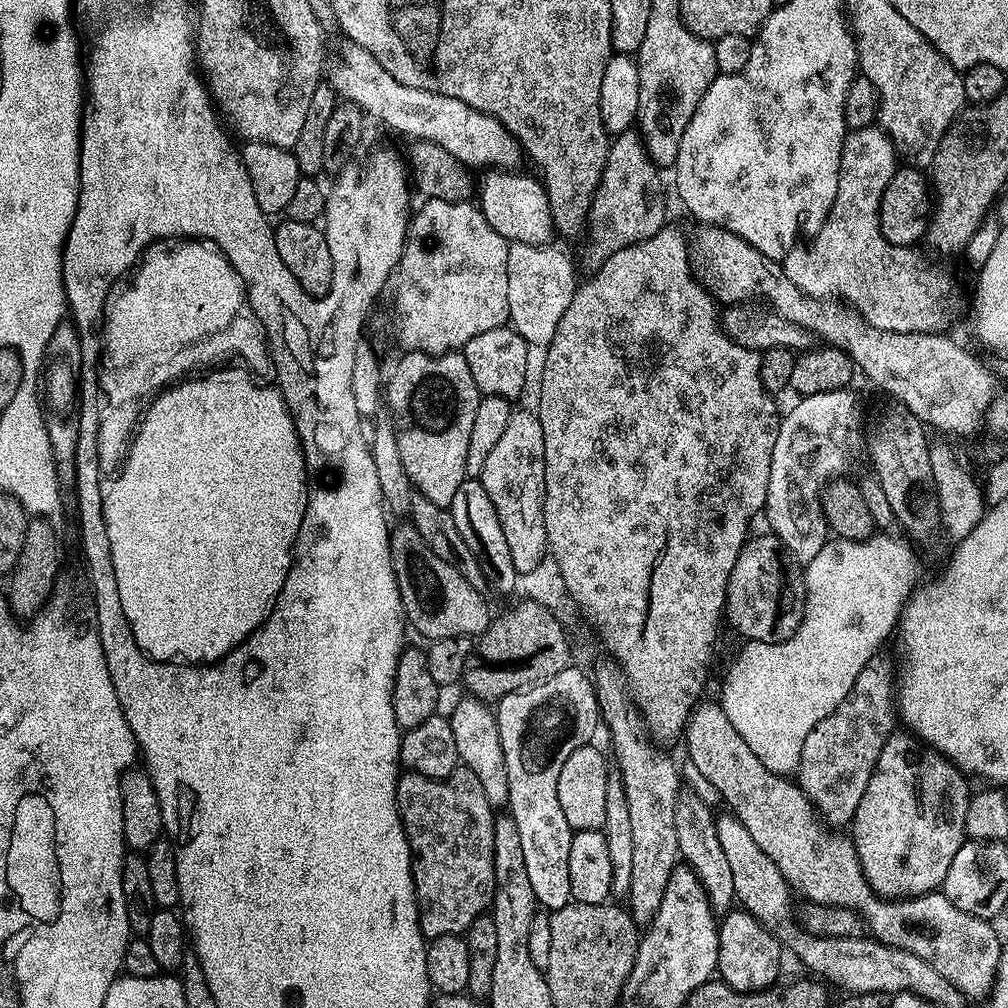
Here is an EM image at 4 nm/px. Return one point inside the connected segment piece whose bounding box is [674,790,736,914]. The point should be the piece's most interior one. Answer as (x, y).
(698, 844)

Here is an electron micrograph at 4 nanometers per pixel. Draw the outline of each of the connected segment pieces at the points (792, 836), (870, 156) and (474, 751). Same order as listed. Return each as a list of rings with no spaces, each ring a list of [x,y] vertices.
[[[697,703],[693,708],[684,728],[682,744],[688,747],[688,756],[696,767],[695,771],[718,790],[721,801],[725,805],[728,803],[727,811],[738,817],[742,826],[746,826],[750,838],[758,842],[758,850],[762,850],[762,854],[766,854],[766,858],[770,858],[770,862],[778,866],[788,887],[799,895],[801,892],[805,901],[814,904],[837,904],[843,908],[853,908],[859,916],[863,916],[871,939],[906,950],[922,958],[922,962],[930,962],[930,966],[934,966],[934,970],[938,970],[938,974],[942,974],[942,978],[946,978],[946,982],[953,984],[969,1001],[980,1002],[990,995],[996,981],[1002,943],[1001,937],[996,937],[993,925],[989,921],[966,914],[966,910],[958,910],[958,906],[954,906],[954,902],[950,902],[950,898],[946,898],[940,890],[907,898],[879,896],[870,886],[870,882],[866,882],[866,874],[862,874],[862,866],[852,845],[851,835],[825,824],[799,783],[793,782],[787,775],[766,770],[766,766],[758,762],[754,750],[750,750],[750,746],[742,742],[742,734],[734,730],[734,725],[730,718],[726,718],[719,703],[704,703]]]
[[[879,126],[849,131],[844,138],[844,149],[840,159],[840,177],[838,178],[838,194],[834,198],[834,206],[830,206],[830,214],[824,223],[815,229],[812,241],[803,248],[791,248],[785,254],[782,267],[786,278],[794,282],[798,290],[819,300],[835,298],[859,312],[860,316],[872,328],[883,332],[939,332],[952,320],[952,276],[944,268],[931,264],[915,247],[903,248],[886,242],[880,232],[880,203],[882,190],[886,190],[886,182],[894,178],[898,167],[898,153],[892,140]]]
[[[469,695],[463,699],[453,706],[452,713],[447,717],[450,730],[454,733],[456,759],[478,777],[478,783],[486,793],[492,809],[503,809],[508,802],[510,782],[506,778],[506,758],[502,754],[502,738],[498,735],[496,713],[491,703]]]

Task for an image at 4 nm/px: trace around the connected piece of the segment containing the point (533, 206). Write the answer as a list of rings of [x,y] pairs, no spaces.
[[[492,170],[484,180],[484,185],[478,188],[478,207],[480,213],[486,218],[486,222],[502,234],[502,238],[514,244],[529,244],[538,246],[539,244],[548,246],[553,243],[554,229],[552,227],[552,215],[550,214],[550,204],[548,195],[544,190],[543,183],[540,183],[534,176],[519,176],[516,170]]]

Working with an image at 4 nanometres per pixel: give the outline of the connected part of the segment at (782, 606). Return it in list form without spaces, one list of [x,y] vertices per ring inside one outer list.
[[[753,535],[738,554],[734,570],[730,570],[724,599],[724,616],[733,628],[748,640],[777,644],[789,640],[804,617],[804,594],[799,579],[788,580],[784,565],[785,549],[778,537]]]

